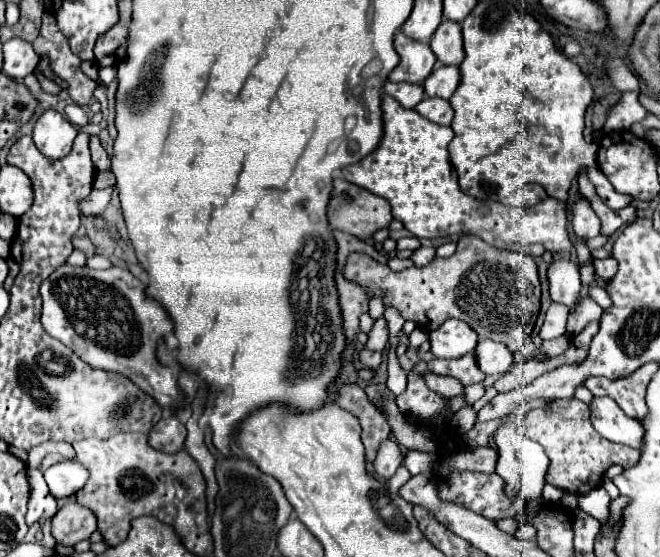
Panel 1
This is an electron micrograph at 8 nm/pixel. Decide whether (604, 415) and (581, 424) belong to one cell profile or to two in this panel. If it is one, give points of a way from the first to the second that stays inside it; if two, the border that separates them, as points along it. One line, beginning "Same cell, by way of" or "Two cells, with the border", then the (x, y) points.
Two cells, with the border (589, 405), (591, 422), (595, 430), (603, 438), (641, 450)

